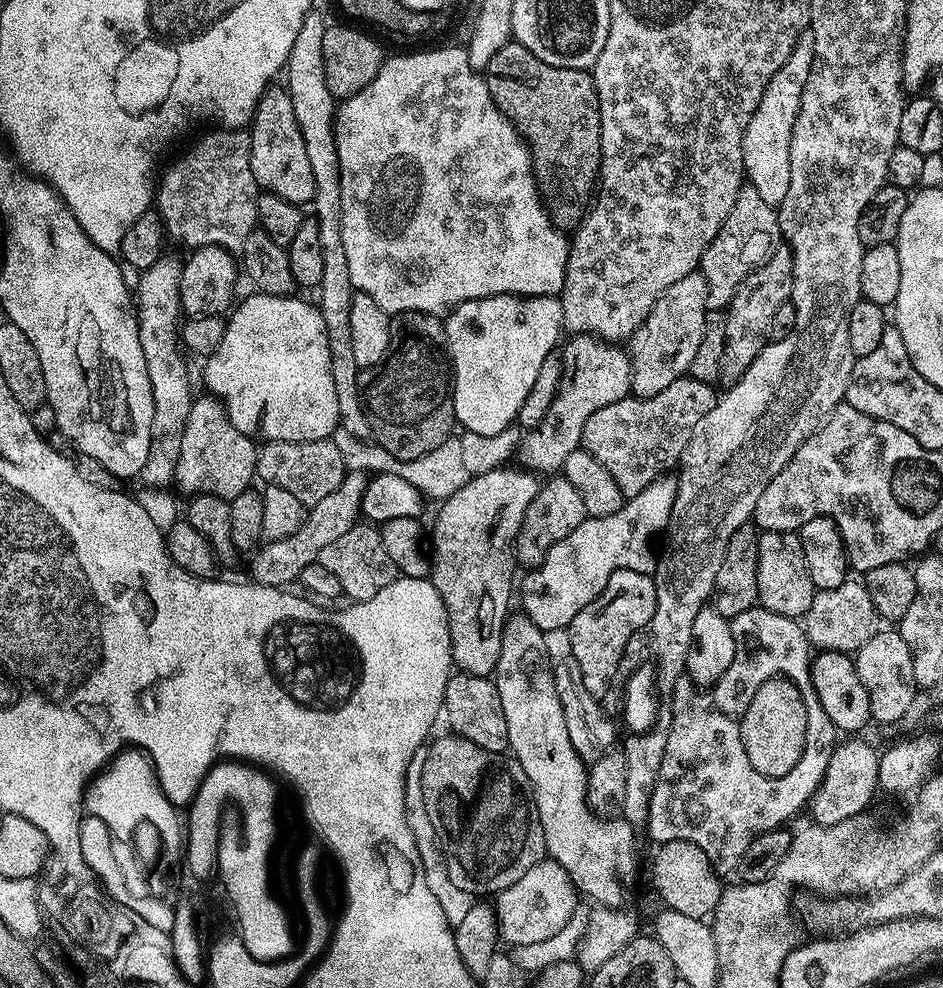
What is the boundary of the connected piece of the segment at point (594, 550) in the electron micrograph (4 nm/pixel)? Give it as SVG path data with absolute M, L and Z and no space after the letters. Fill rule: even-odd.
M661 475L660 479L655 480L646 490L642 490L642 494L627 497L625 504L614 514L588 516L577 528L570 530L570 534L566 534L566 538L562 538L562 542L554 542L554 546L550 546L542 563L525 575L528 577L525 578L521 588L519 585L518 604L520 600L521 606L524 607L521 608L523 615L528 616L530 622L534 622L534 626L538 626L538 630L542 630L545 634L552 634L559 628L560 631L567 629L568 624L574 622L575 616L585 606L590 606L590 602L594 602L594 598L598 598L598 594L602 594L602 590L606 586L606 582L610 582L610 574L614 574L614 570L625 568L649 574L655 573L658 552L655 547L652 549L652 536L659 537L668 527L668 519L676 497L676 482L675 475Z

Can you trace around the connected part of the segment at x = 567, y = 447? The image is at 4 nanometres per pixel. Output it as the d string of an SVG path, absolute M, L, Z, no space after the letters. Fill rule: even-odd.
M576 334L571 339L562 348L564 373L556 397L550 402L550 410L546 410L546 418L542 418L537 428L531 429L520 444L519 463L529 472L559 473L566 458L581 447L590 414L602 410L602 406L610 406L610 402L628 399L632 392L632 357L625 349L624 352L620 349L623 347L591 334Z

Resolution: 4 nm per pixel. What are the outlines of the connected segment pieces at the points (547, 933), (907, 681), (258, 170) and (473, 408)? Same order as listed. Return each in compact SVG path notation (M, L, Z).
M545 858L538 861L522 874L522 878L518 878L518 882L514 882L514 886L506 886L506 890L495 893L494 911L499 939L503 943L505 940L508 946L525 946L553 937L570 922L578 909L576 899L578 893L572 875L557 860Z
M876 631L870 642L856 649L854 659L858 678L862 678L862 686L866 686L866 694L870 694L872 720L880 724L896 724L911 710L918 689L914 678L914 662L910 646L906 646L899 631L884 631Z
M269 86L262 94L252 118L250 133L250 166L257 185L265 193L282 198L291 204L307 205L315 194L314 170L310 170L310 158L306 155L306 142L302 142L302 130L298 130L298 118L294 118L292 93L287 87Z
M484 296L480 300L467 300L456 305L447 313L448 321L444 324L444 332L448 335L448 345L446 351L452 362L452 370L454 379L452 382L452 401L454 402L454 414L456 415L456 424L463 429L464 432L473 432L474 434L482 434L493 438L499 437L499 432L507 430L511 424L519 417L522 410L522 402L526 402L526 394L530 394L534 381L538 378L538 370L542 370L542 362L546 362L546 358L552 352L557 351L558 345L561 343L560 332L565 331L564 311L556 296Z

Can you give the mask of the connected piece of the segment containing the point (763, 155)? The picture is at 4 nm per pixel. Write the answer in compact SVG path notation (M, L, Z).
M806 31L798 38L782 70L778 70L778 74L770 78L758 102L758 110L754 110L742 140L747 183L758 190L758 194L762 194L766 203L773 206L778 206L782 198L786 198L786 190L790 190L790 138L802 102L802 90L806 86L806 78L810 78L813 62L814 38L811 31Z

